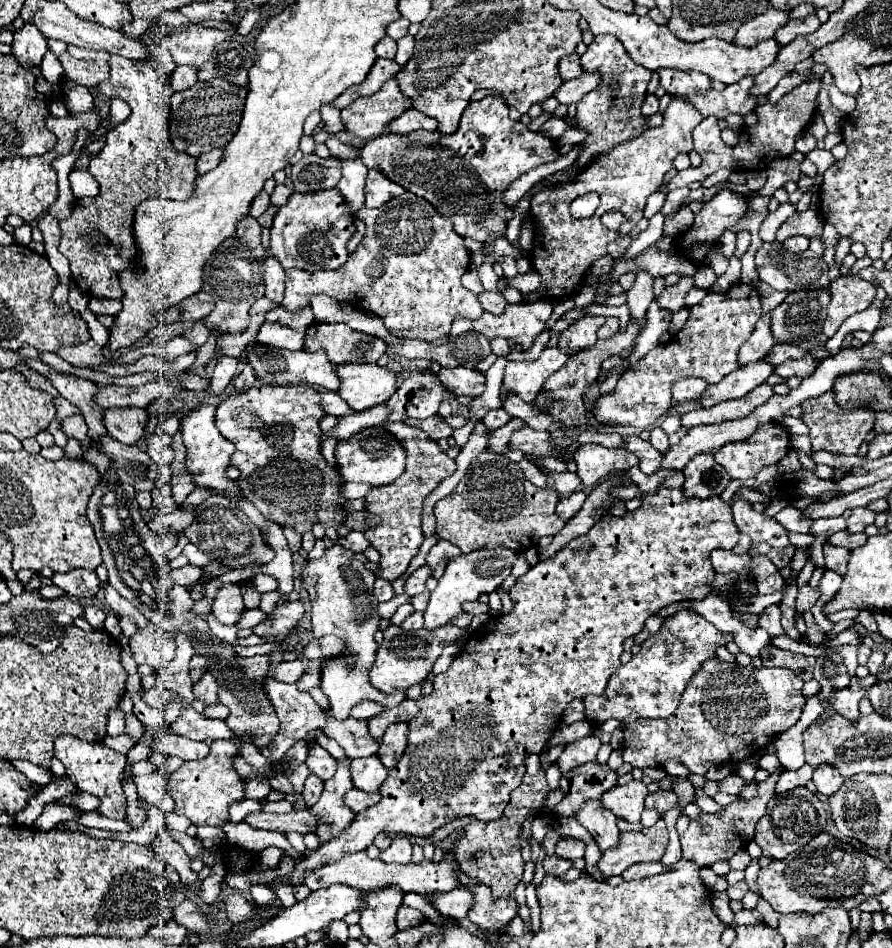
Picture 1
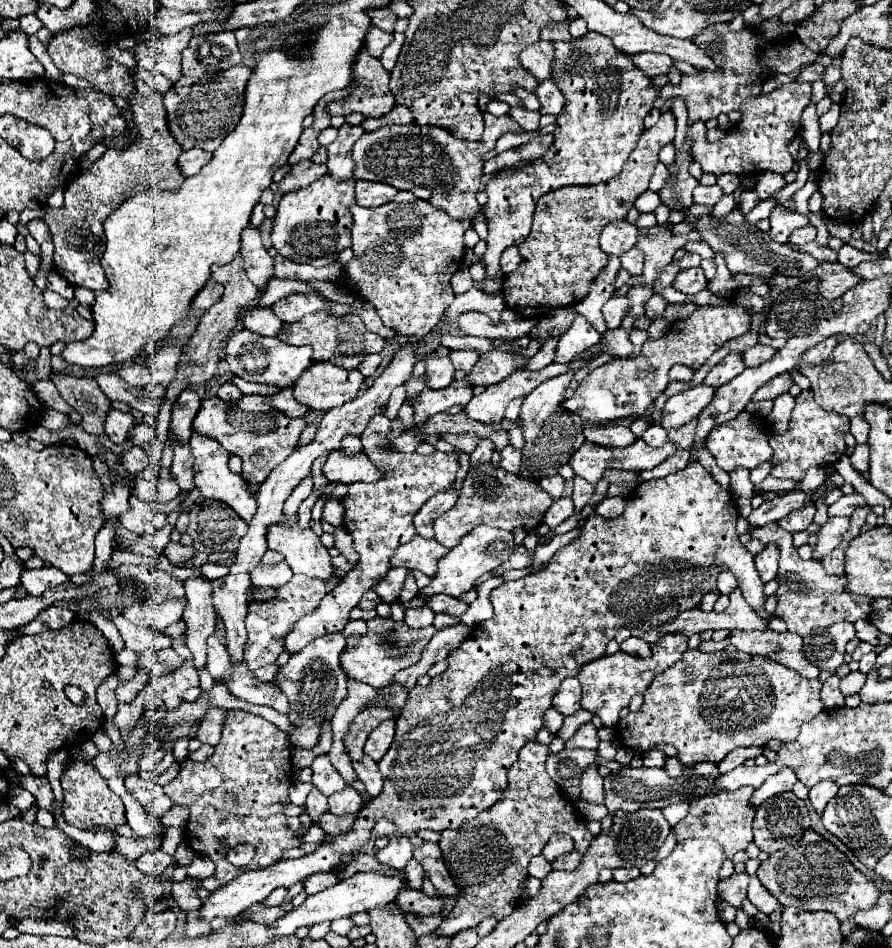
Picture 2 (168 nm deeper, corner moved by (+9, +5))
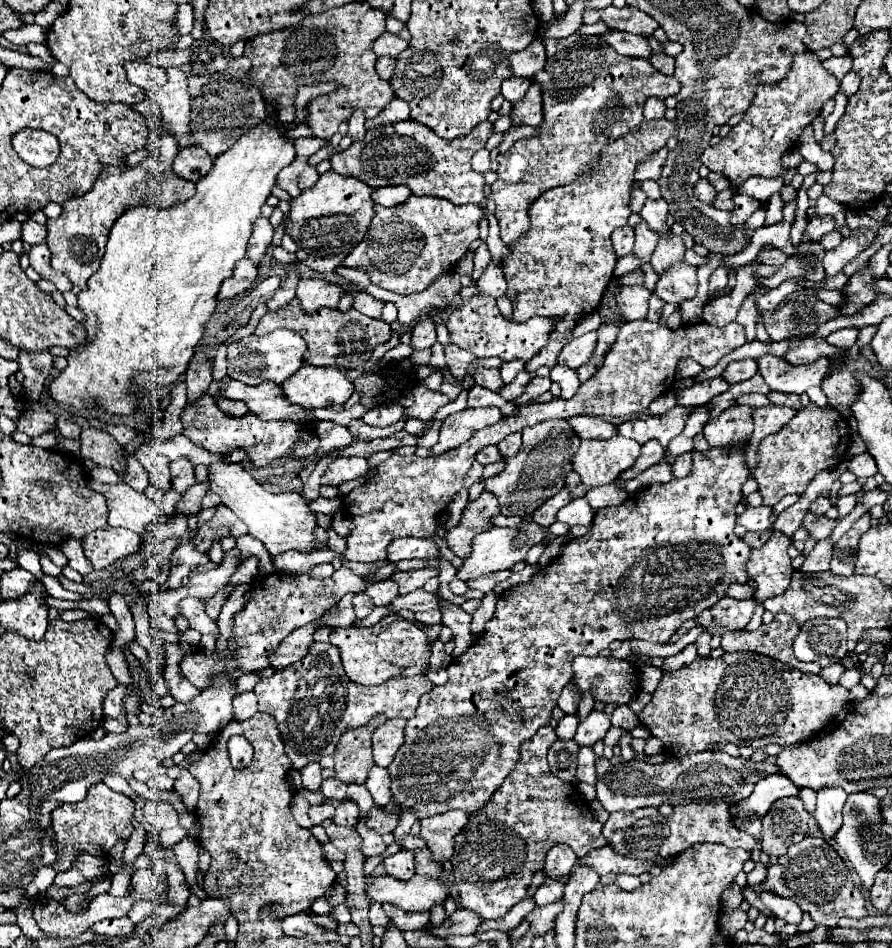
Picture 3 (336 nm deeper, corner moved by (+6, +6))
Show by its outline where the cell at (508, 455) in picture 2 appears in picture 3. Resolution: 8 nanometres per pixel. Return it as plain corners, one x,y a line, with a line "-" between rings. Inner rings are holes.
521,432
509,434
503,442
497,444
497,448
499,448
499,452
501,452
503,458
511,458
511,456
515,456
515,452
519,452
519,448
521,448

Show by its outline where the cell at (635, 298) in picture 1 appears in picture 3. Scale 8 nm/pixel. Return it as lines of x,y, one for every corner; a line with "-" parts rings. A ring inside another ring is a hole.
641,222
635,228
635,250
633,250
633,256
637,260
641,260
641,266
645,266
651,260
651,254
655,252
655,244
657,242
659,242
659,236
653,234
645,222

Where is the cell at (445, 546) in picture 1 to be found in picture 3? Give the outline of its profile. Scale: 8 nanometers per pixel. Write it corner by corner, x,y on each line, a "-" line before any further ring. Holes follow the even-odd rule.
399,538
393,540
387,548
387,560
397,562
405,558
423,558
423,560
439,560
441,552
433,538

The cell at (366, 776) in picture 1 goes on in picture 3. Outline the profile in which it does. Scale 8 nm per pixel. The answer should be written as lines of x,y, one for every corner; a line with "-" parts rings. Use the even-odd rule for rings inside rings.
373,766
371,772
369,772
369,778
365,782
367,790
371,792
373,796
373,802
379,804
379,806
385,806
389,800
391,800
391,778
389,778
389,772
385,768
379,768
379,766

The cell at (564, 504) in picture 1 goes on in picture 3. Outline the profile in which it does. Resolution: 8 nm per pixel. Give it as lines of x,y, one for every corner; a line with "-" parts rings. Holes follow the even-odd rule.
575,498
557,512
557,520
569,526
587,526
593,522
593,508
585,498

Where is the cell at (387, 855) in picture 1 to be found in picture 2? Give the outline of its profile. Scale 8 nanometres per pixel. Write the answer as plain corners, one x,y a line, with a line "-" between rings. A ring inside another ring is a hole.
404,835
390,837
390,843
376,853
376,859
382,865
388,865
392,869
404,869
406,863
412,859
410,837
404,837

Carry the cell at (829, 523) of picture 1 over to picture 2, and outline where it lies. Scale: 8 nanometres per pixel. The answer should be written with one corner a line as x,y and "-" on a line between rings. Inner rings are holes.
852,493
852,495
844,495
842,499
838,499
834,505
830,505
828,509
828,517
836,517
836,515
844,515
850,517
854,513
854,509
868,505
866,499
860,493

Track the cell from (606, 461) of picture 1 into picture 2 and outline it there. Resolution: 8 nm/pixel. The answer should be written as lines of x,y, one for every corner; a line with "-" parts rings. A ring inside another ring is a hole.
636,439
636,443
624,447
624,449
614,449
614,447
602,447
594,443
584,443
572,457
570,457
570,467
586,479
588,483
596,485
604,471
608,469
624,469
624,471
636,471
636,469
652,469
660,465
666,457
676,453
676,445
668,441
664,449
652,449
646,445
642,439

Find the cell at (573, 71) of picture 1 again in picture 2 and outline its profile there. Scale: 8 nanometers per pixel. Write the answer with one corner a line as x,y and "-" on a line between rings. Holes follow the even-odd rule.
536,41
534,45
526,47
524,53
520,53
522,67
528,73
532,73
538,81
550,77
552,61
554,61
554,53
552,53
552,43
550,41

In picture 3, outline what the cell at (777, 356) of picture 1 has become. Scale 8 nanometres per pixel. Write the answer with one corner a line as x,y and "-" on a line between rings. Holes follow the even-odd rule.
747,358
747,360
731,362
731,364
725,368
723,378
725,378
727,382
735,384
735,382
741,382
741,380
749,380
757,370
759,370
757,362
755,362
755,360
751,360
751,358

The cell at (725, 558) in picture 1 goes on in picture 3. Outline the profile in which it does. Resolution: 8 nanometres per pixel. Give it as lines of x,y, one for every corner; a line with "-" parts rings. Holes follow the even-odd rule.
731,584
727,588
727,596
737,600
747,600
747,598
753,598
753,588
749,584

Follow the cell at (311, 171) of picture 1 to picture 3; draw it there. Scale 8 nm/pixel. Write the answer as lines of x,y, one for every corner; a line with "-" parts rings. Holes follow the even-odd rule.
307,166
299,178
299,188
301,190
307,190
307,188
313,188
315,182
319,180
319,174
317,174
317,168
315,166

